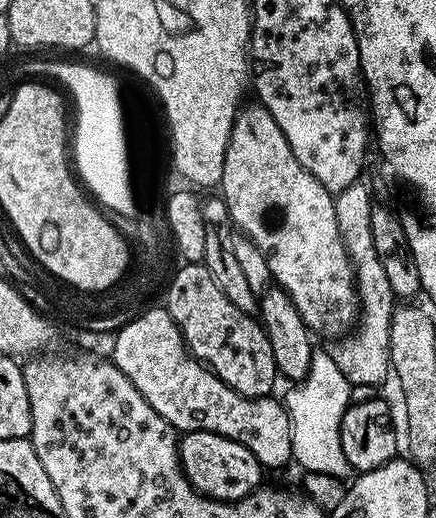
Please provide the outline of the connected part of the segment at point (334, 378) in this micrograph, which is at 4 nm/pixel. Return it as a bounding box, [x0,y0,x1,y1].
[283,347,351,477]

